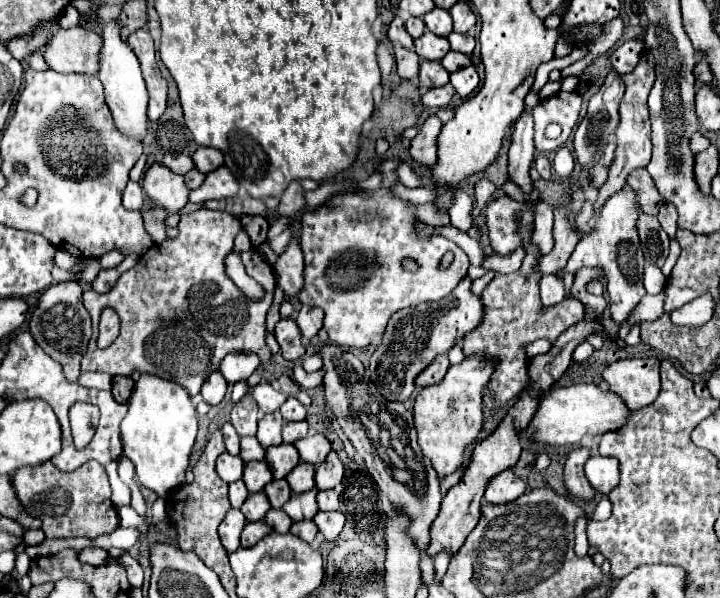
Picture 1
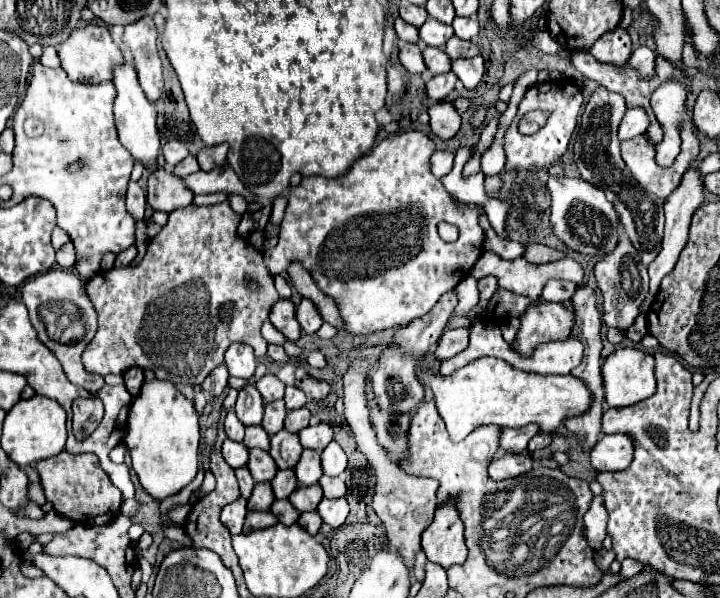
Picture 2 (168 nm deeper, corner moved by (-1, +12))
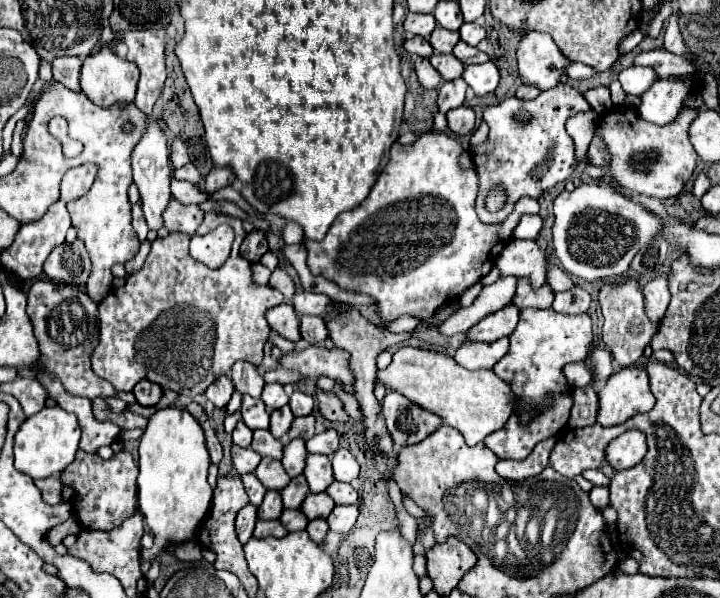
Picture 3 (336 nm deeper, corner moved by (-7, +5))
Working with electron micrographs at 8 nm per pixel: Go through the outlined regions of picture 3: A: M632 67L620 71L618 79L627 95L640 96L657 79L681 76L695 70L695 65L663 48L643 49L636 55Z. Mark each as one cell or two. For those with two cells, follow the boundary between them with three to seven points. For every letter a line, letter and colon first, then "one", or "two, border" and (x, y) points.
A: two, border (634, 65), (649, 66), (658, 78)

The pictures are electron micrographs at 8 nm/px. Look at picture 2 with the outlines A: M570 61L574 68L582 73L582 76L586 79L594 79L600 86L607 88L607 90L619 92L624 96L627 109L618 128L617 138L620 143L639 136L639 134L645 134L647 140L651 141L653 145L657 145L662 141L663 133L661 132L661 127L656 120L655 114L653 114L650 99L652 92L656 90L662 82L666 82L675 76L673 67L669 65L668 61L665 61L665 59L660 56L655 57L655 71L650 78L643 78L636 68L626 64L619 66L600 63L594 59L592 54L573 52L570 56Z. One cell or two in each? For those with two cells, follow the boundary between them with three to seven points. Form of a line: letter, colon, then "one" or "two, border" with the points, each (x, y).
A: two, border (627, 109), (640, 107), (645, 112), (648, 119), (645, 133)

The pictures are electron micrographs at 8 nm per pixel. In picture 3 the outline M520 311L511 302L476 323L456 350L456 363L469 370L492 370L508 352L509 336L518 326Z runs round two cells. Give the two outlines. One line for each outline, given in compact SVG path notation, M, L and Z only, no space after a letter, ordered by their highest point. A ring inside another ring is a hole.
M511 302L507 307L491 313L467 331L467 340L493 342L503 337L509 338L519 322L521 309Z
M509 338L487 343L465 340L456 350L454 360L469 370L492 370L492 367L506 355Z

